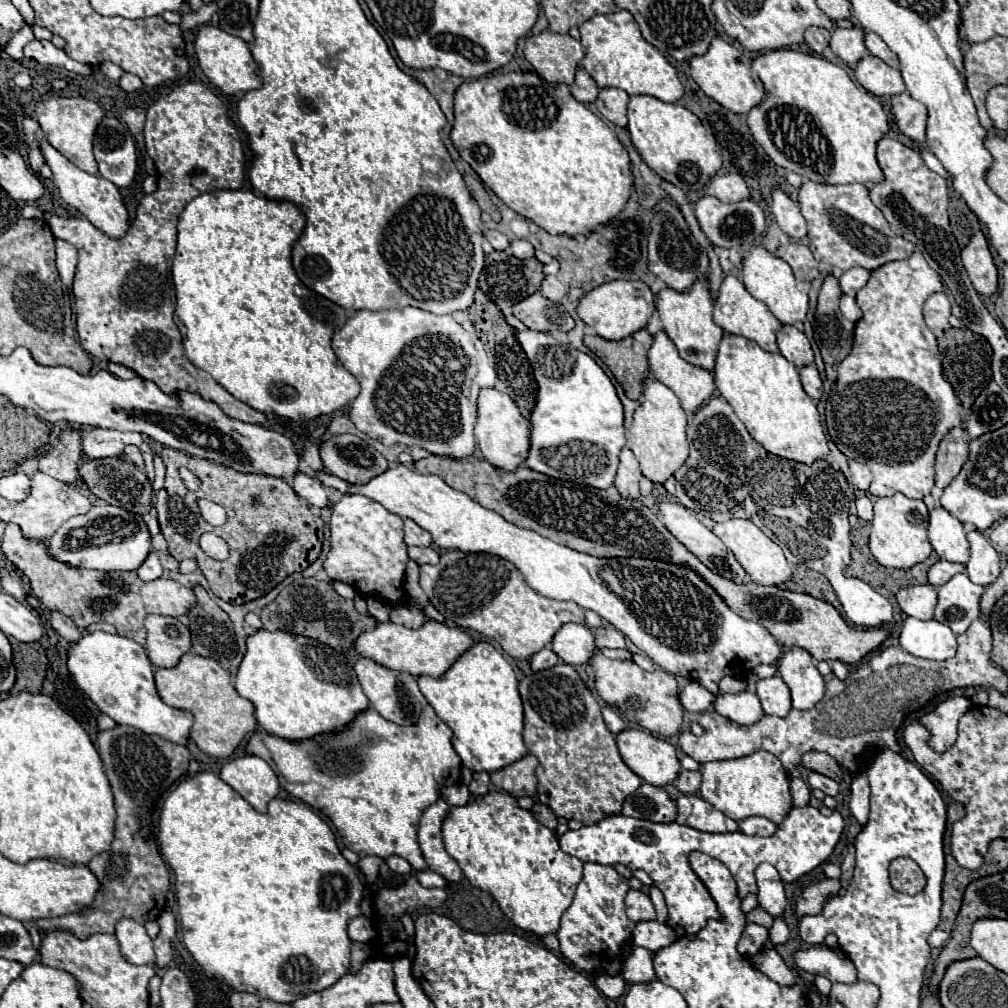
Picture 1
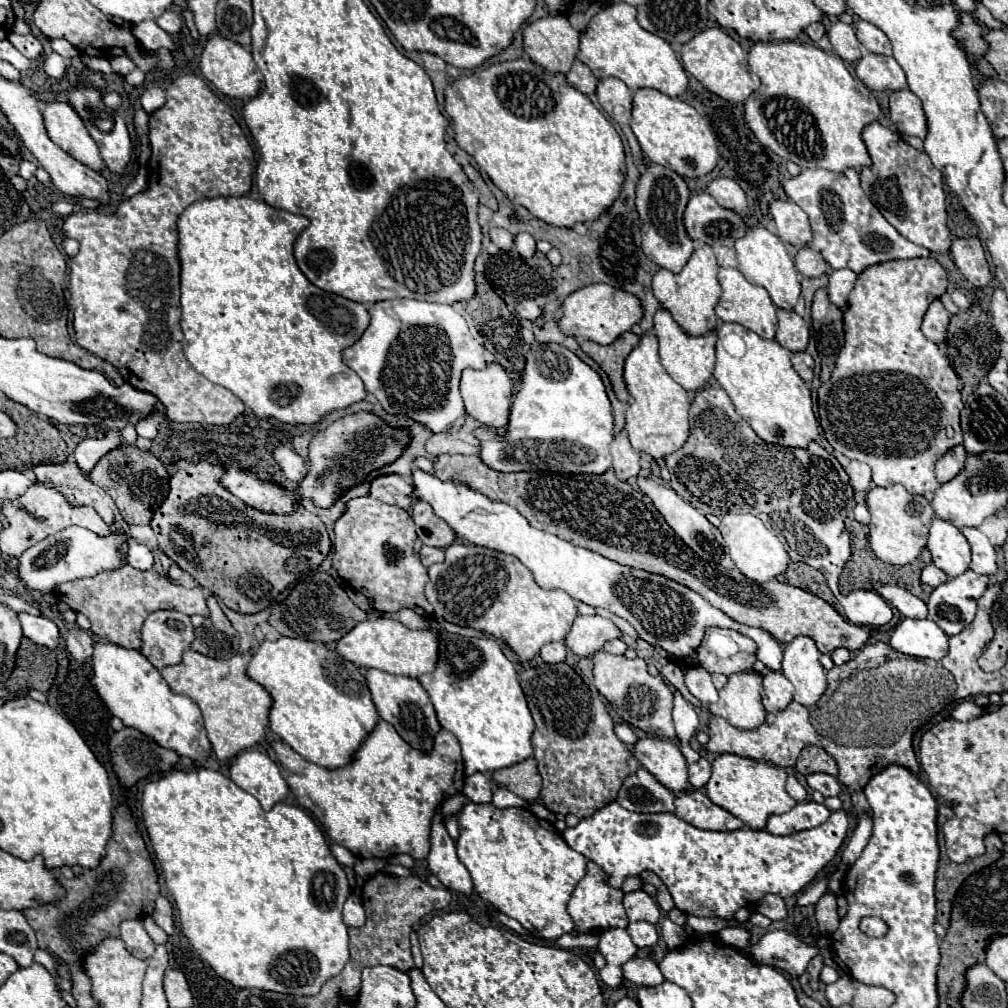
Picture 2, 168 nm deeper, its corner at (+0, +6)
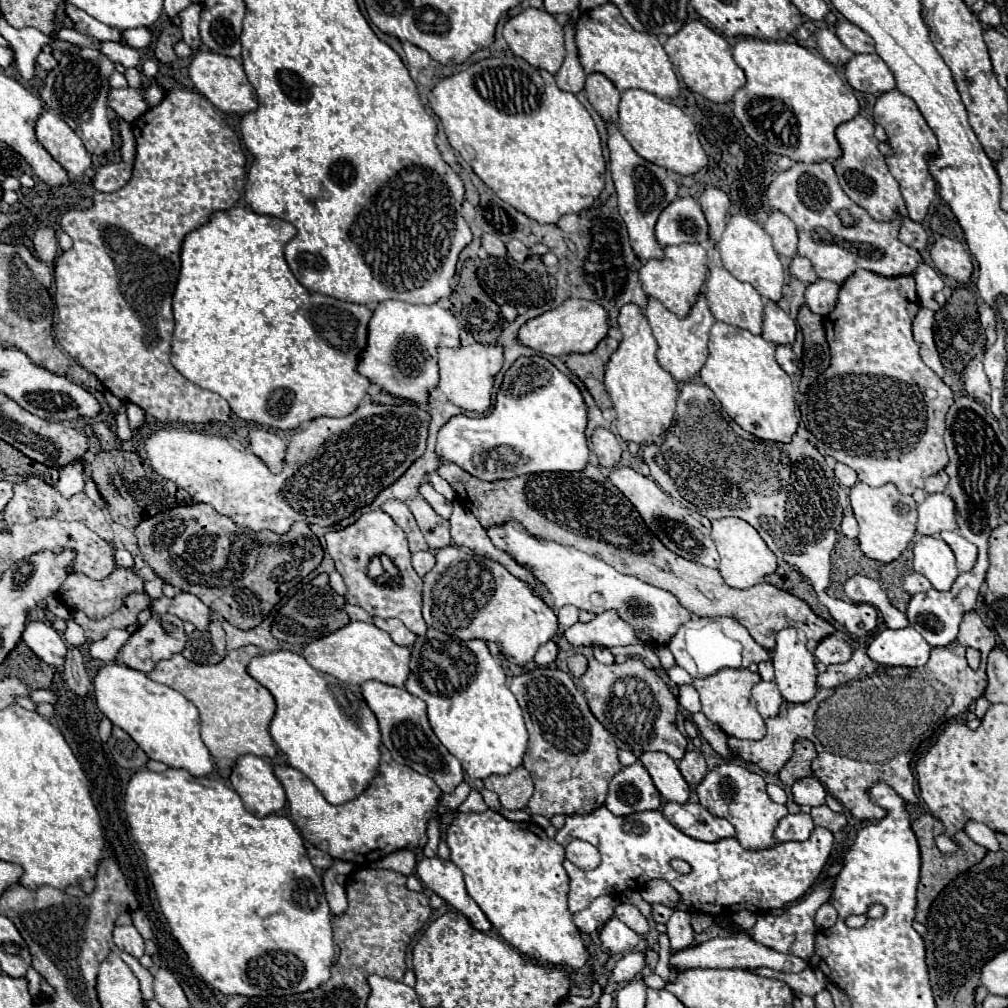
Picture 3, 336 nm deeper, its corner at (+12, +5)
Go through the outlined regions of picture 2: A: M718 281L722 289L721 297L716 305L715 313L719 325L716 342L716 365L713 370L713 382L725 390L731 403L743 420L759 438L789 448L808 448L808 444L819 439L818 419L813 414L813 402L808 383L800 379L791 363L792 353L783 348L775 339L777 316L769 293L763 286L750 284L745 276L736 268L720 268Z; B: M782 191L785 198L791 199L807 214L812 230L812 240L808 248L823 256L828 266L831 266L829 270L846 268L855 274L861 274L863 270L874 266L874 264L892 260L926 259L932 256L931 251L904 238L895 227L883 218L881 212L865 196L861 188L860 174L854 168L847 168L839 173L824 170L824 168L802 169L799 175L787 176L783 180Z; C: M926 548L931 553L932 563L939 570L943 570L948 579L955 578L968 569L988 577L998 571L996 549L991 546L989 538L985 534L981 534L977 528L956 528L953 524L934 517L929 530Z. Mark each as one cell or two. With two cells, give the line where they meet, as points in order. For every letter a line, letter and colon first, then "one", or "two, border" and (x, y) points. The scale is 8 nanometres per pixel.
A: two, border (719, 322), (740, 323), (766, 339), (774, 339)
B: one
C: two, border (960, 528), (960, 532), (970, 548), (969, 568)

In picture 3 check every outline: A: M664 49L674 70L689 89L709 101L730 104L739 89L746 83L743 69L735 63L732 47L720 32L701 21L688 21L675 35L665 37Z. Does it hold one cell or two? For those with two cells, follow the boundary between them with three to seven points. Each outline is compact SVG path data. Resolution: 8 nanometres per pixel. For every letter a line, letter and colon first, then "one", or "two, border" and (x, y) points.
A: one

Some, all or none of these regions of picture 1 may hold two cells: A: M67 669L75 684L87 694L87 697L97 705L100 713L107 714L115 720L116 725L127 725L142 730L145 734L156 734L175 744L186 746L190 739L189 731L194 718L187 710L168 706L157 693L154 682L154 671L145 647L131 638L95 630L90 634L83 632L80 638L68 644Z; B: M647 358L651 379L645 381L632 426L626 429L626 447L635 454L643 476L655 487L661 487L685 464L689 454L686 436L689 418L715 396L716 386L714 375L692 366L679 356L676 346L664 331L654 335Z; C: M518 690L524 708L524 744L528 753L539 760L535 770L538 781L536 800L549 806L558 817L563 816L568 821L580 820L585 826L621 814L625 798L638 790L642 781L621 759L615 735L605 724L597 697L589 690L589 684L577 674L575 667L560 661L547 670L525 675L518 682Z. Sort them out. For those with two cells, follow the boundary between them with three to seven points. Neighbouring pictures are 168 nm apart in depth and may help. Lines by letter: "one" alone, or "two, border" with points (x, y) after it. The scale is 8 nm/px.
A: one
B: two, border (651, 379), (654, 378), (663, 383), (678, 399), (680, 407), (690, 416)
C: one

